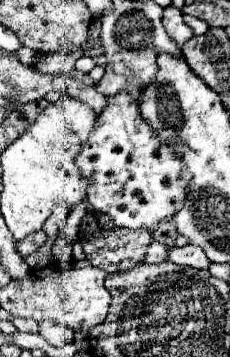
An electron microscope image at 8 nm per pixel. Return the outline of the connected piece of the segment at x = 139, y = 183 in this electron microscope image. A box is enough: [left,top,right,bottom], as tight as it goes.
[77,93,191,229]

